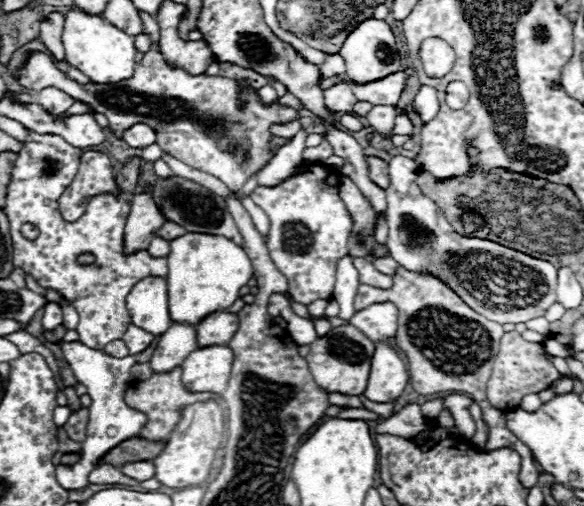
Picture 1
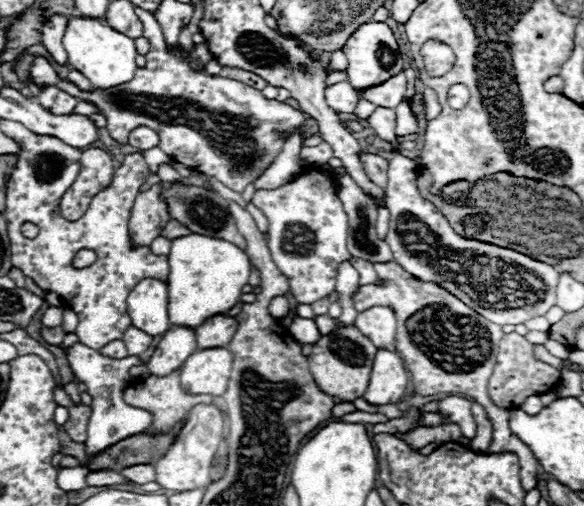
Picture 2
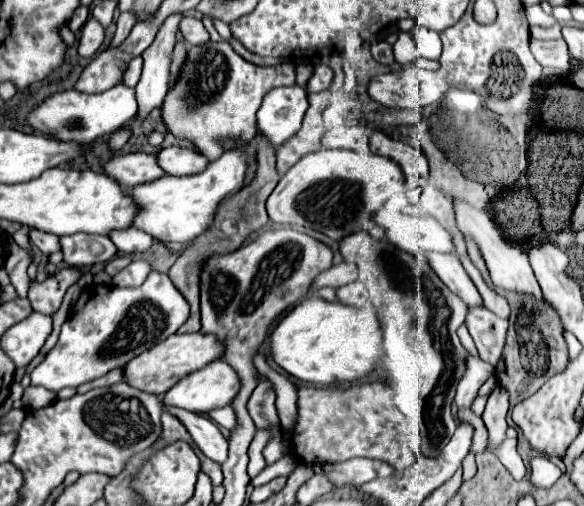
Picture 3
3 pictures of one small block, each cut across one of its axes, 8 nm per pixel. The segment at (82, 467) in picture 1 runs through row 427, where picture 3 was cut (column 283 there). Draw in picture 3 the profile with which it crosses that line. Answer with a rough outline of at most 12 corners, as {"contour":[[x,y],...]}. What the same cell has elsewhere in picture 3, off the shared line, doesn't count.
{"contour":[[304,88],[270,90],[256,114],[256,138],[278,150],[300,130]]}

